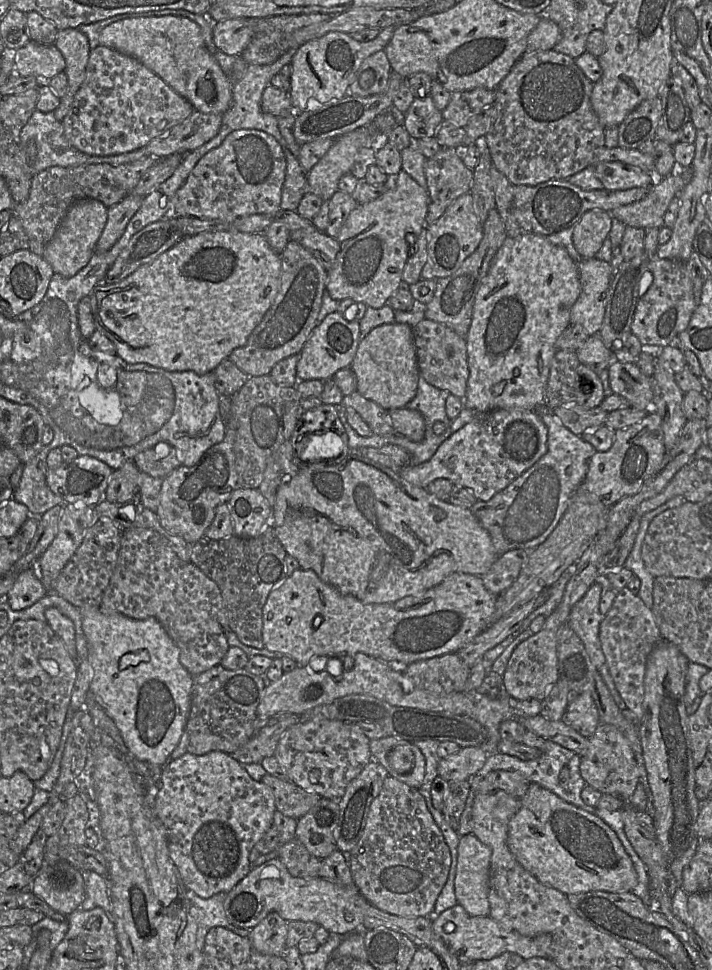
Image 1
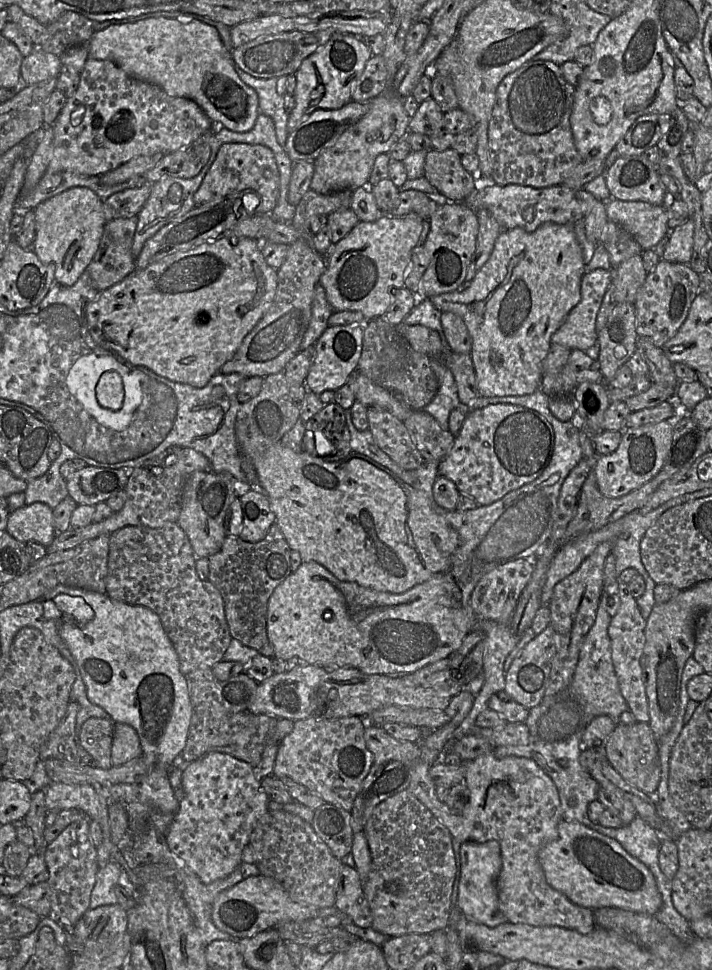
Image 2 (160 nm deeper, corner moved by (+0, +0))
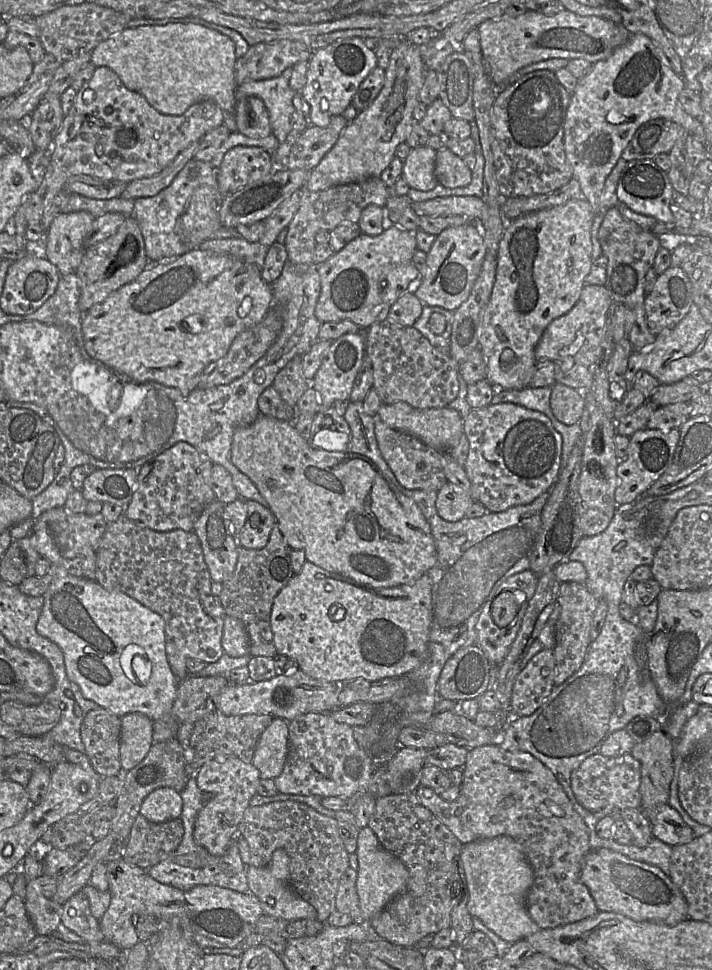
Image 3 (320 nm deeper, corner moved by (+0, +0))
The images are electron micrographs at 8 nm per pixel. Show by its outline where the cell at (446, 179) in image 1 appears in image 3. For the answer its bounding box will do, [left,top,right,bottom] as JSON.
[435,147,472,188]

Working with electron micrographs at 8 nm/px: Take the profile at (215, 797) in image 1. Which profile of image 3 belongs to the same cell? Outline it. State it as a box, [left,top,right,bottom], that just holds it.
[193,756,259,855]

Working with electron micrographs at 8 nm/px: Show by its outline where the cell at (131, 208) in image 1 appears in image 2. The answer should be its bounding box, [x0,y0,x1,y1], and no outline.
[85,216,137,293]

